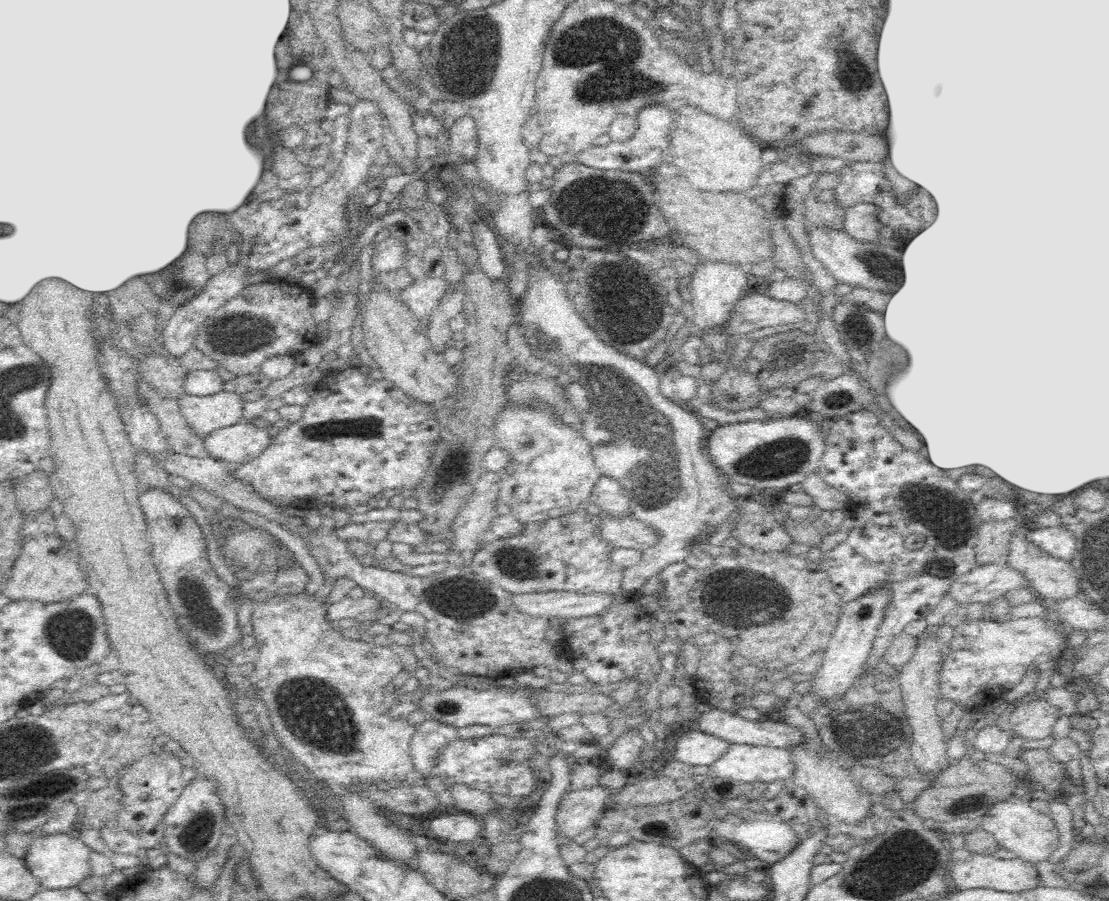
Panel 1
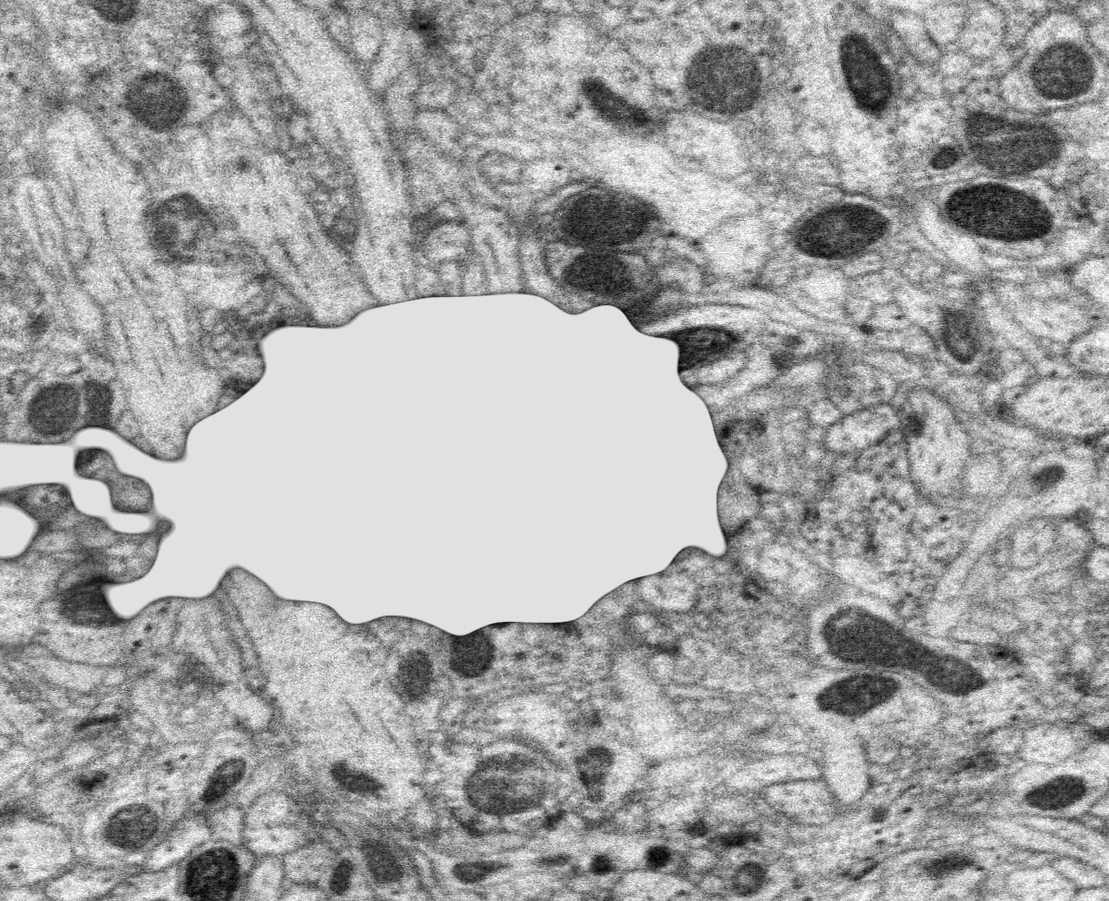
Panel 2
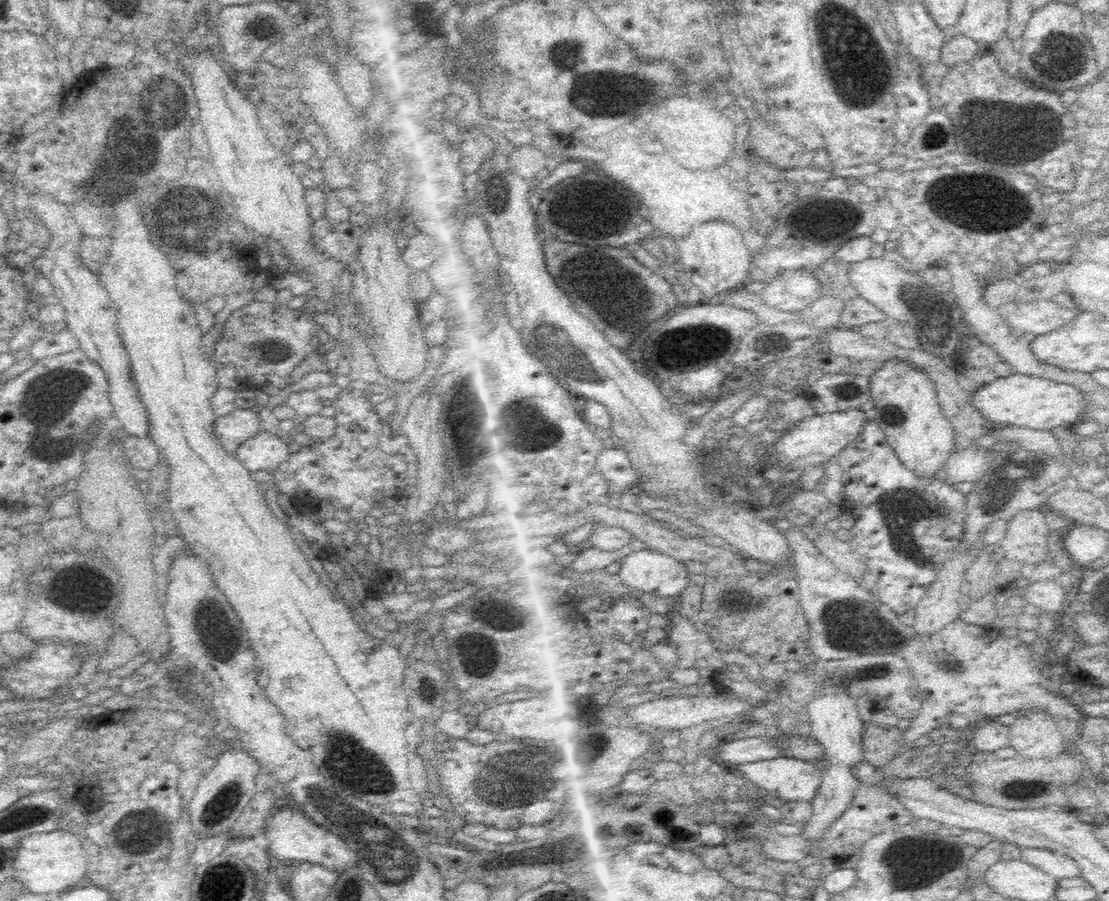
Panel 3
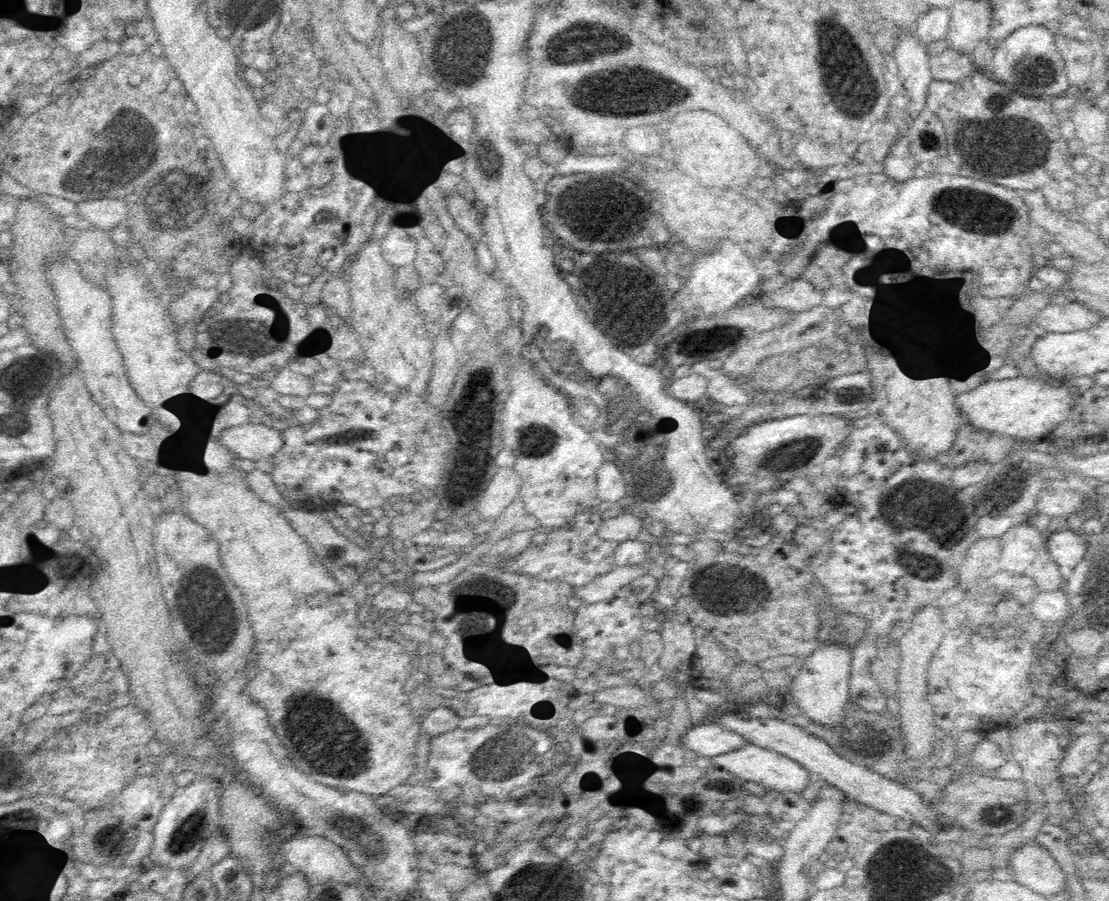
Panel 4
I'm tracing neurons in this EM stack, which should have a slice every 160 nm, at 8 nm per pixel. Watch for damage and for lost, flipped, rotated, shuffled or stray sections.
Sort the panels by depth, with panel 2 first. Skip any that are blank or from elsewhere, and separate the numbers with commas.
2, 3, 4, 1

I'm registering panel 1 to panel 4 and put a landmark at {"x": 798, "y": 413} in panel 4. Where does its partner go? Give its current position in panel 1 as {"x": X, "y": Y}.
{"x": 797, "y": 417}

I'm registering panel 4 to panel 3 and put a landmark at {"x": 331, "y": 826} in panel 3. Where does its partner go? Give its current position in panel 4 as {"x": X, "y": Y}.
{"x": 313, "y": 825}

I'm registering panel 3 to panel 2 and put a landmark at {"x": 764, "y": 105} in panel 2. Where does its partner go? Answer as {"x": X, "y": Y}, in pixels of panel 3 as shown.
{"x": 741, "y": 83}

